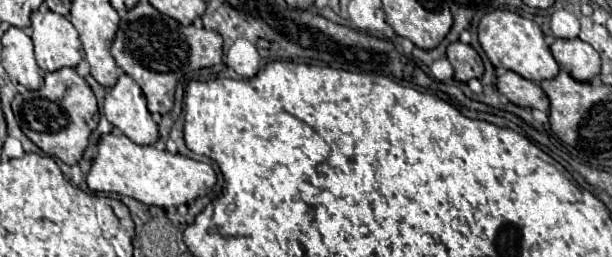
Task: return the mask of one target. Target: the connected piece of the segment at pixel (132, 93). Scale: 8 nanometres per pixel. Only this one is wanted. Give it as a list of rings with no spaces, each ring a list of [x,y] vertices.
[[[120,75],[104,99],[106,119],[138,145],[152,145],[158,139],[158,125],[146,109],[144,93],[130,75]]]

